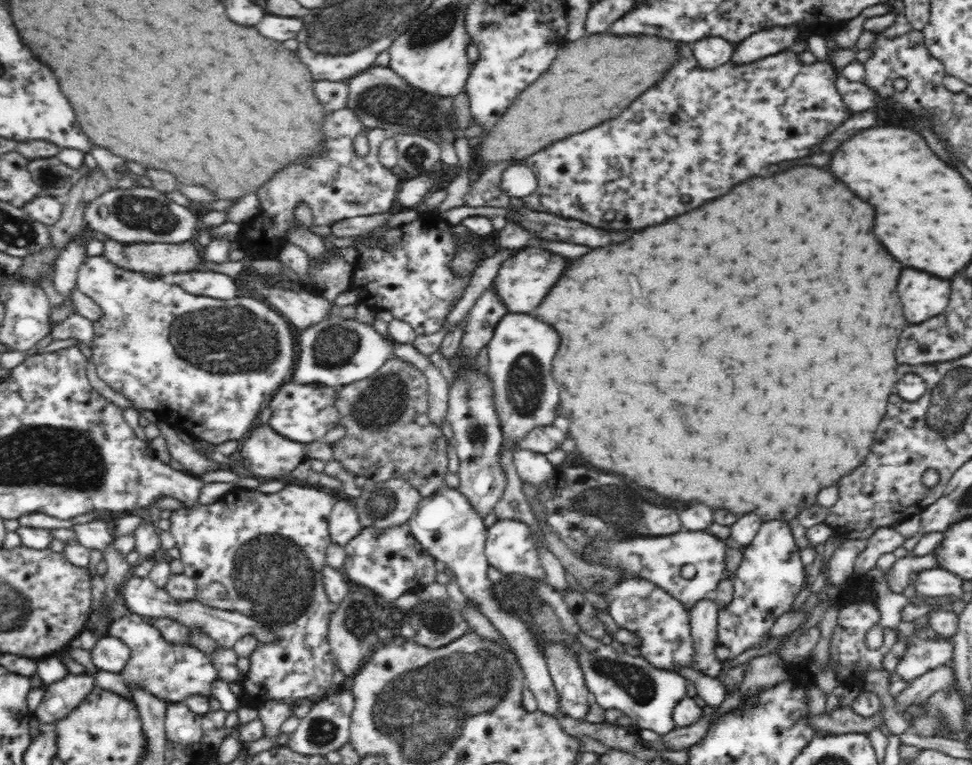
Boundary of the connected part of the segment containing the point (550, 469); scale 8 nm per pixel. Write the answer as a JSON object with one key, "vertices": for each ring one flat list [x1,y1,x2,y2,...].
{"vertices":[[518,448,513,451,513,463,519,478,537,488,545,486,557,471,557,467,548,461,545,454,528,449]]}

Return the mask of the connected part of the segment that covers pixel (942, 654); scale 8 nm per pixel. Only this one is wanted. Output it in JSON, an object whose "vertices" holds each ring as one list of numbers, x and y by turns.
{"vertices":[[910,638,910,646,904,652,902,660,895,667,896,674,904,680,914,680,929,670,947,664,953,657,953,650,950,638]]}

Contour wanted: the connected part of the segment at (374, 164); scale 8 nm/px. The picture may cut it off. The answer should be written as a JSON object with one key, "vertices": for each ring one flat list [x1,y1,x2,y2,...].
{"vertices":[[350,108,326,114,322,124,324,156,310,156,302,164,290,164,262,186,262,192,258,194,258,213,242,224,240,240,246,254,254,258,277,259,278,249,288,241,289,228,301,225,293,214,298,202,304,201,312,209,314,226,330,226,348,218,387,214,393,208,401,180,379,161,379,149,388,137,378,127,368,130,370,151,360,157,354,153,353,143,362,130,360,119]]}

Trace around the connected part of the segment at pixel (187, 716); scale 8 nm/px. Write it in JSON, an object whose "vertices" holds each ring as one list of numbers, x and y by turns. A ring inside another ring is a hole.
{"vertices":[[182,701,178,703,168,703,165,714,165,733,167,734,167,738,172,742,179,743,182,747,188,744,194,744,194,742,200,743,203,731,200,725,202,718,203,715,192,712]]}

